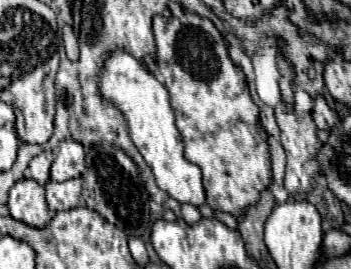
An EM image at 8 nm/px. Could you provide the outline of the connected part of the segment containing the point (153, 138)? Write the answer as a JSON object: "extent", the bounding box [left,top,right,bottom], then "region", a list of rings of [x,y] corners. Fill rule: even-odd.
{"extent":[97,48,205,206],"region":[[[117,48],[109,54],[109,58],[105,58],[99,72],[97,88],[99,96],[117,110],[121,110],[121,114],[125,116],[129,136],[145,162],[151,166],[157,186],[169,196],[173,196],[177,202],[193,206],[203,204],[205,190],[201,184],[201,170],[199,166],[183,158],[183,142],[175,126],[173,110],[169,106],[167,88],[155,78],[155,74],[149,72],[141,60],[125,52],[125,48]]]}

